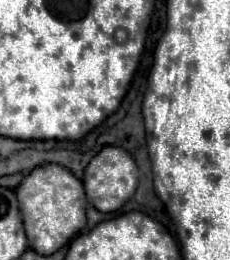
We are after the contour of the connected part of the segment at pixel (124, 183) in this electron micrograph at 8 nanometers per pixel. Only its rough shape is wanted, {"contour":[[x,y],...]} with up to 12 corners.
{"contour":[[105,145],[87,165],[87,199],[117,211],[137,187],[137,165]]}

